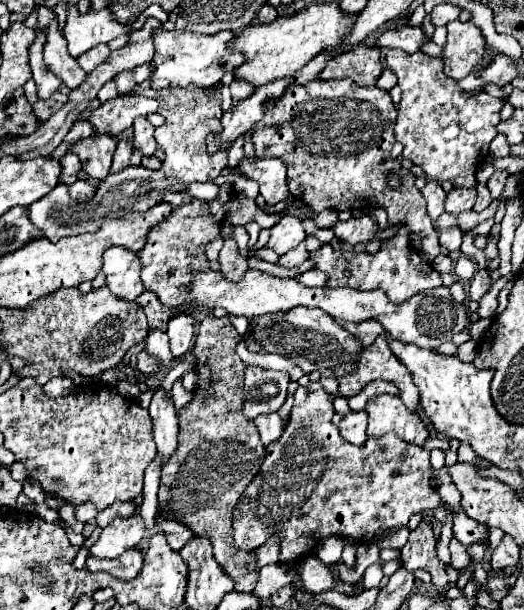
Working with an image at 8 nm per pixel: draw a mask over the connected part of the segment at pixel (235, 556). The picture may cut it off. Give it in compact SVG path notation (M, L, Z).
M206 316L198 328L198 336L192 348L196 356L198 384L190 404L178 410L178 430L180 430L178 448L172 454L172 460L168 460L168 464L164 464L160 472L158 520L180 520L182 524L188 524L188 528L192 528L194 534L208 536L214 546L214 558L236 582L234 590L252 592L258 582L258 572L254 570L254 552L238 550L232 546L232 510L238 504L248 482L260 470L266 450L264 450L264 444L260 442L254 422L244 420L242 416L242 384L244 384L246 364L236 354L236 346L240 340L242 336L236 332L228 316L222 316L222 318Z

